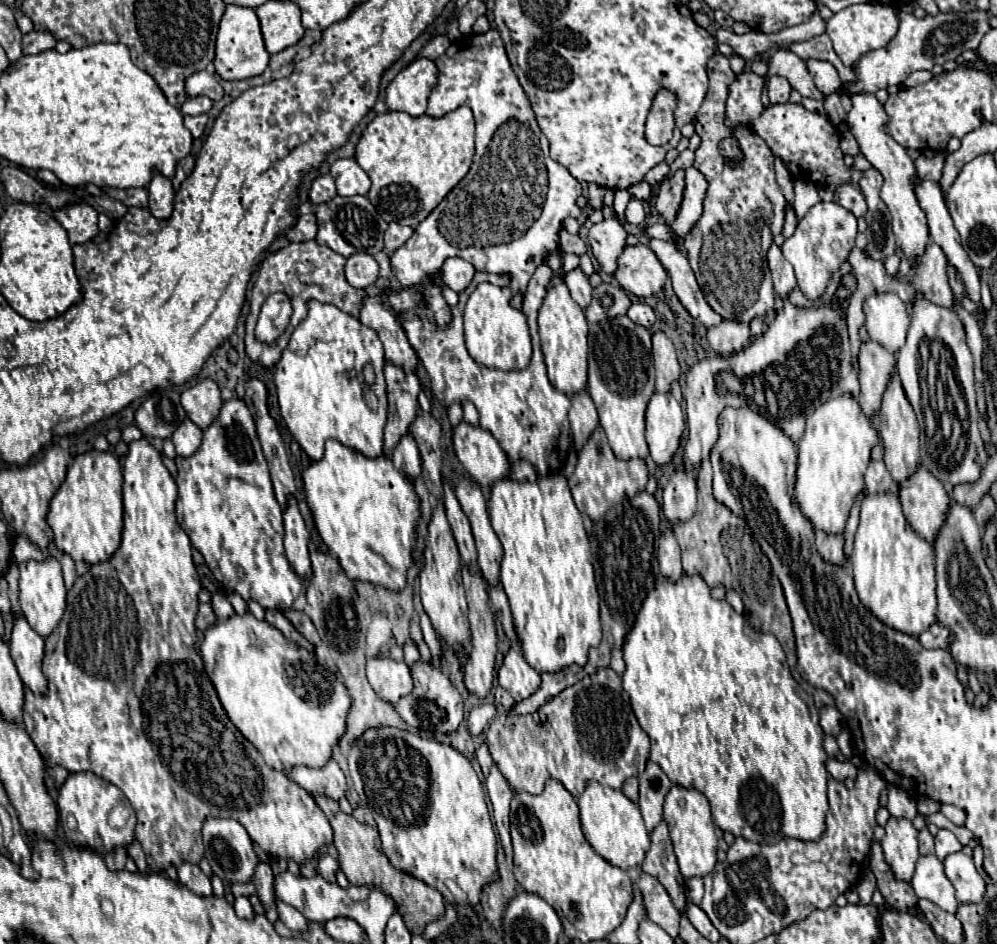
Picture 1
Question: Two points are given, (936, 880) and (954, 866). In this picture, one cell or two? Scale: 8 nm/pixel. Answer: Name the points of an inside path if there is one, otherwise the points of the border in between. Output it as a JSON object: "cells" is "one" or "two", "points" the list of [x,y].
{"cells":"two","points":[[943,861],[945,874],[951,881],[951,884],[953,884],[956,899],[960,903]]}

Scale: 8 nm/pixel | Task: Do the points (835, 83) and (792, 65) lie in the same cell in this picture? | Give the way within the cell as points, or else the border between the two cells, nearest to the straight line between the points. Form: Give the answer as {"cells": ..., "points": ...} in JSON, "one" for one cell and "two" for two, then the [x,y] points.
{"cells":"two","points":[[806,61],[809,74],[813,77],[817,90],[824,97]]}

